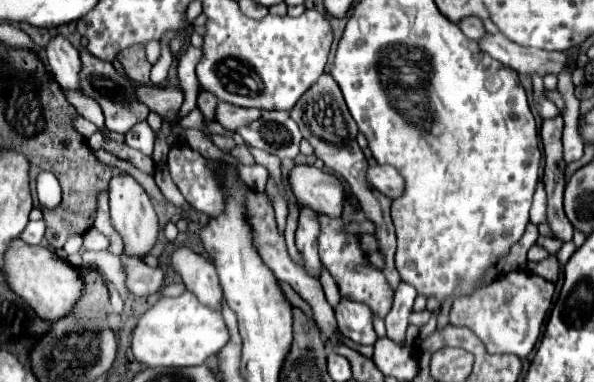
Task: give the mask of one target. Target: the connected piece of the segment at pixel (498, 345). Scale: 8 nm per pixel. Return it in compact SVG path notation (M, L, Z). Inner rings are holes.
M522 269L510 271L500 275L490 285L480 287L476 293L472 293L472 297L456 297L450 311L450 323L470 327L480 337L488 353L512 353L526 357L540 337L552 295L554 283L542 279L540 275Z

